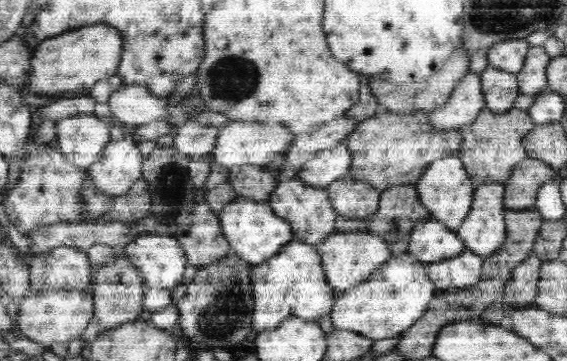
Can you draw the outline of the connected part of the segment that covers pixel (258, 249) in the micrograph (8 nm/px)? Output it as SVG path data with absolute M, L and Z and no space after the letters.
M237 197L223 208L218 217L222 235L226 237L231 250L249 264L263 264L294 240L290 221L277 216L267 202Z

